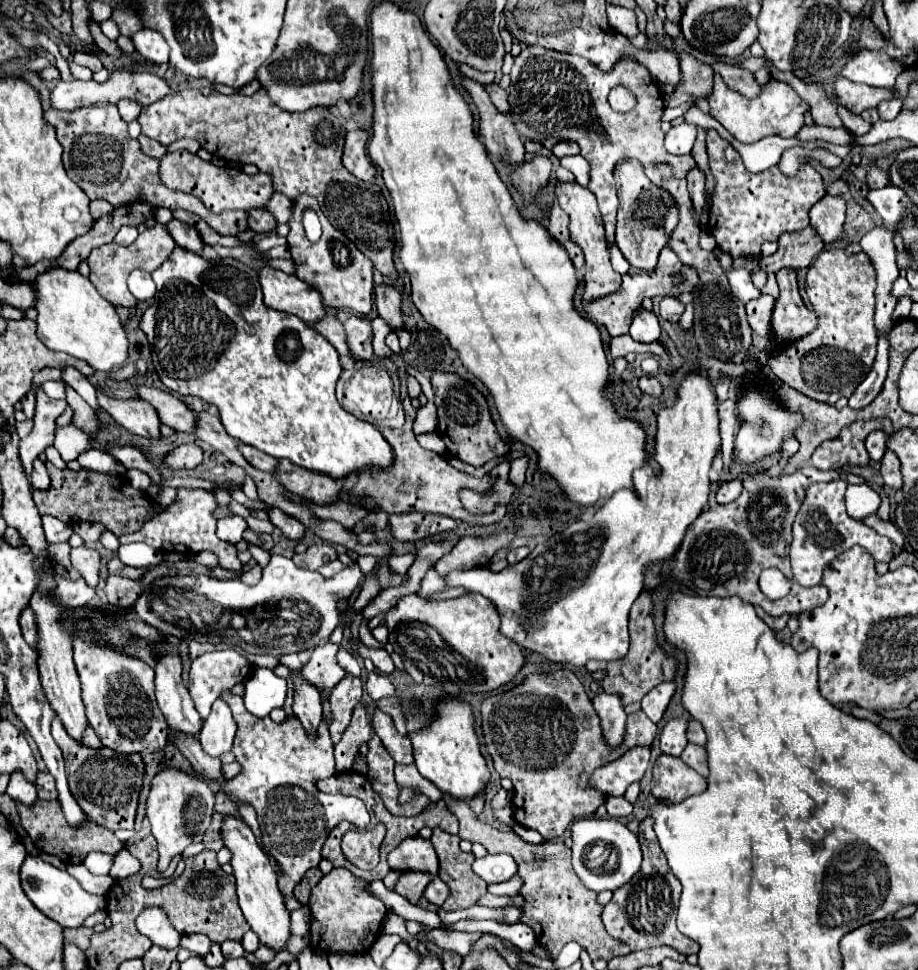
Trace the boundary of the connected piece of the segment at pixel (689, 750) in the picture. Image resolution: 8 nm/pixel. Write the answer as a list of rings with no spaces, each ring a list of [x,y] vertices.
[[[688,744],[680,756],[690,768],[694,768],[698,774],[702,774],[704,778],[708,776],[708,764],[706,764],[706,754],[704,754],[704,748],[698,746],[698,744]]]

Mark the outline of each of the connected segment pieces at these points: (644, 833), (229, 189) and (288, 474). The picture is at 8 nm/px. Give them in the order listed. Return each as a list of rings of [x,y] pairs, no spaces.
[[[646,818],[638,826],[638,842],[642,846],[644,862],[642,868],[632,876],[630,882],[620,886],[614,892],[614,898],[604,906],[602,922],[608,930],[608,934],[624,944],[630,946],[630,950],[644,950],[654,946],[672,946],[680,954],[696,954],[698,944],[690,940],[688,936],[680,934],[676,928],[676,910],[678,910],[678,898],[682,892],[680,880],[672,874],[666,856],[658,844],[658,838],[652,830],[652,820]]]
[[[176,150],[168,152],[160,160],[160,180],[164,180],[164,186],[170,190],[180,190],[184,194],[192,194],[202,200],[202,204],[212,210],[214,214],[220,214],[224,210],[254,210],[264,208],[268,204],[268,198],[272,198],[272,178],[270,174],[258,172],[254,176],[244,174],[238,168],[220,168],[212,162],[204,162],[196,154],[190,154],[188,150]]]
[[[280,460],[274,478],[292,494],[298,494],[316,504],[328,504],[338,498],[344,480],[332,480],[324,474],[316,474],[294,466],[290,460]]]

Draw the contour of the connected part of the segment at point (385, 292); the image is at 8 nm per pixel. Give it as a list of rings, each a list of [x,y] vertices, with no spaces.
[[[376,284],[374,296],[376,296],[376,306],[378,306],[380,318],[384,318],[390,328],[404,328],[402,320],[400,320],[400,304],[402,304],[400,292],[388,284]]]

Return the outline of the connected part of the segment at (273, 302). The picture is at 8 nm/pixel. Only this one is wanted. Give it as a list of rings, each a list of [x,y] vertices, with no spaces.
[[[262,266],[258,270],[258,280],[264,292],[264,304],[268,308],[294,314],[308,324],[324,316],[322,296],[300,278]]]

